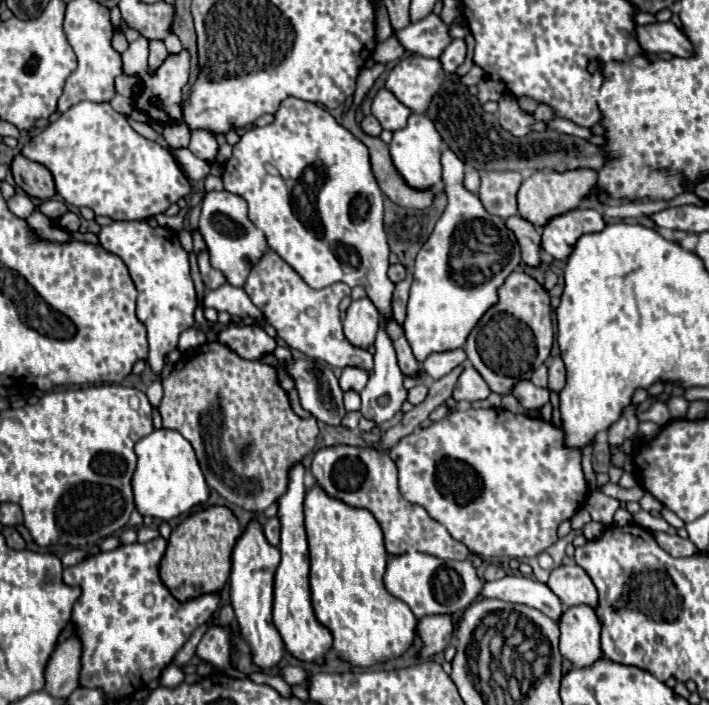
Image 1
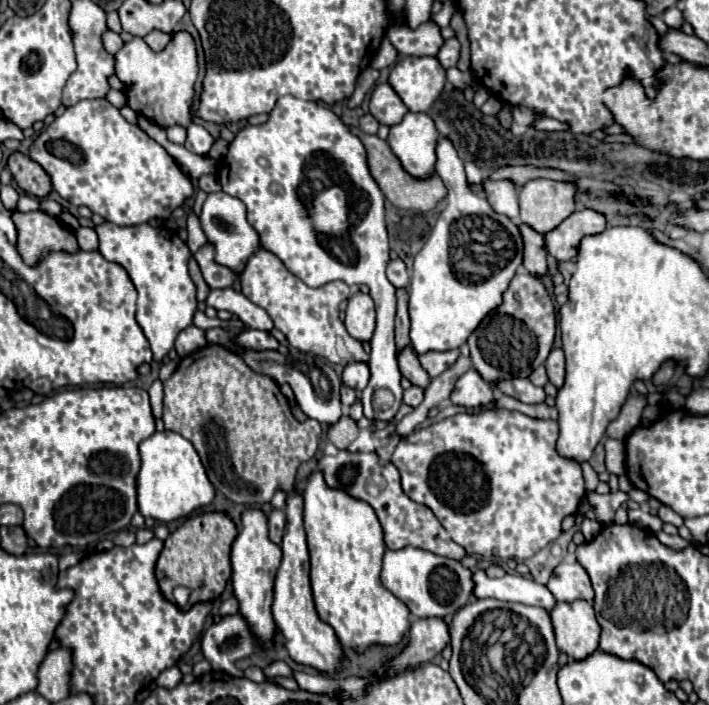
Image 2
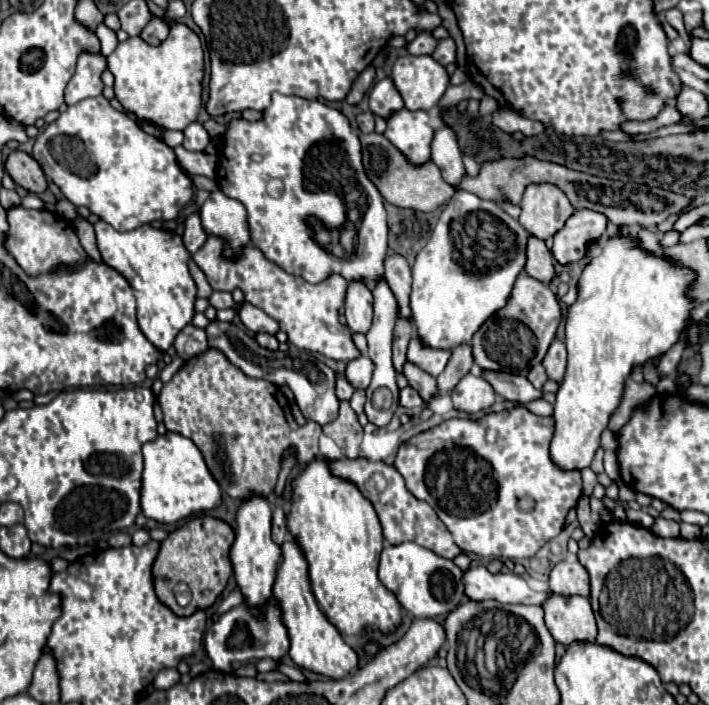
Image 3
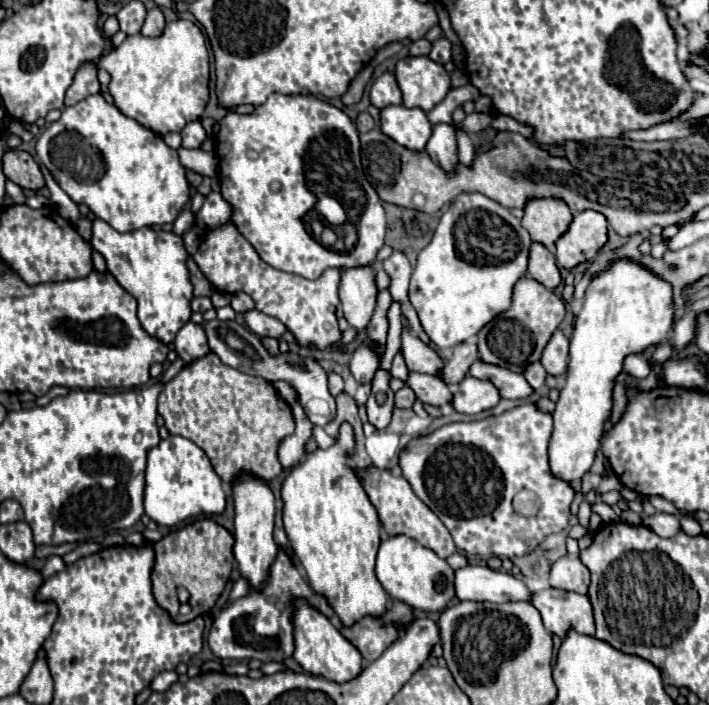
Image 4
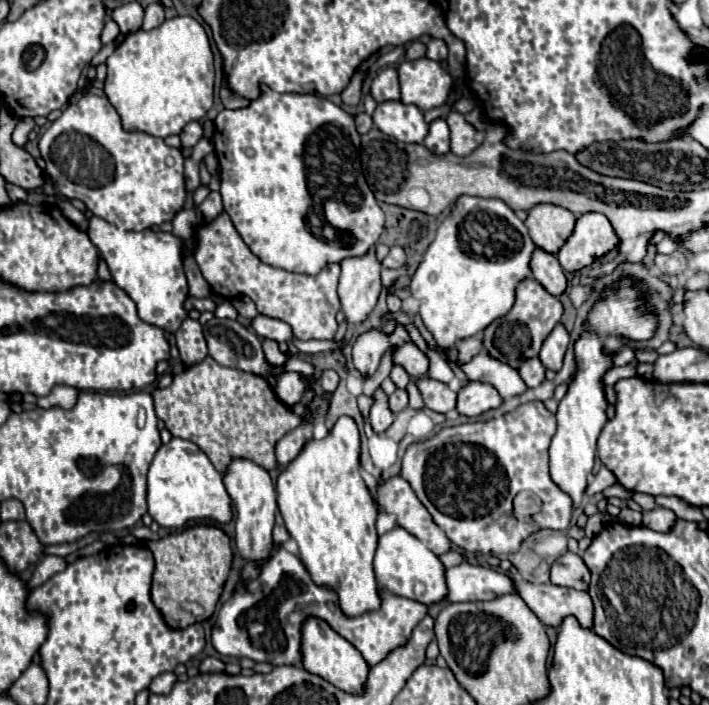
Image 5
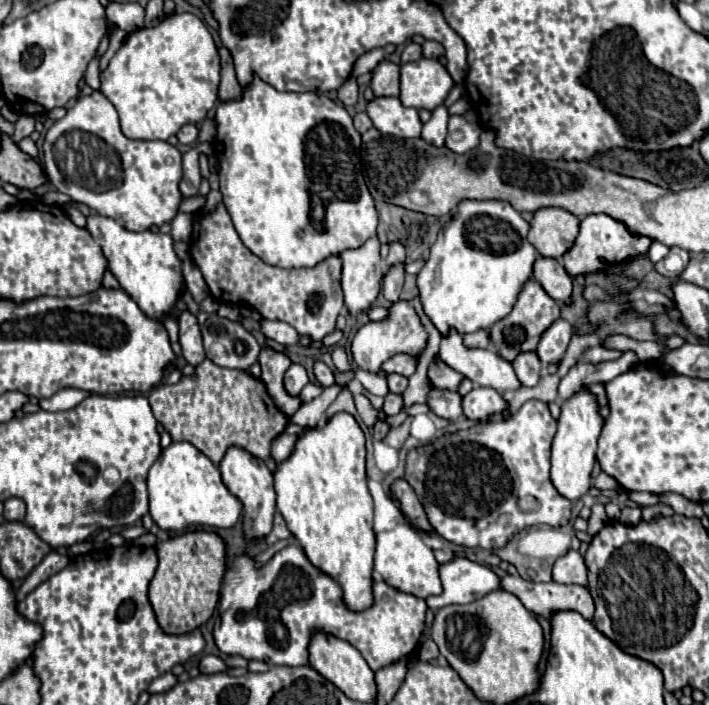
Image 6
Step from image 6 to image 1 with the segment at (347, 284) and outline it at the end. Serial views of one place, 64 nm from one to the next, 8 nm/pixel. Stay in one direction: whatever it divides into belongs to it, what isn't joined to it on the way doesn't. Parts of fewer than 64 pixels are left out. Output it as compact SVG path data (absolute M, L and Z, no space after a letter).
M360 298L354 300L350 304L350 308L346 310L346 318L344 318L344 336L360 348L368 348L378 332L378 320L380 314L376 310L376 306L372 304L372 300L368 298Z

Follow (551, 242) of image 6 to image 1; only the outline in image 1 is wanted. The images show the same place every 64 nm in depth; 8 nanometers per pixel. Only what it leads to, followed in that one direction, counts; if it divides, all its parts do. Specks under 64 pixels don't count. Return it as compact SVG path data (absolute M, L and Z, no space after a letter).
M572 170L572 172L534 172L530 178L526 178L518 190L518 212L524 220L534 224L536 228L542 228L548 224L548 220L562 216L574 208L578 208L584 200L584 196L590 192L590 188L596 184L596 172L594 170Z

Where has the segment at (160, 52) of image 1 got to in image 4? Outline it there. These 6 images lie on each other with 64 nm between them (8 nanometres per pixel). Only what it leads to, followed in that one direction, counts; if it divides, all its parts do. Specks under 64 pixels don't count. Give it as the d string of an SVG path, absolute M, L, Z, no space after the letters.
M156 6L152 10L148 10L146 14L146 20L144 20L144 26L142 26L142 34L144 36L158 36L164 28L164 14L162 10Z

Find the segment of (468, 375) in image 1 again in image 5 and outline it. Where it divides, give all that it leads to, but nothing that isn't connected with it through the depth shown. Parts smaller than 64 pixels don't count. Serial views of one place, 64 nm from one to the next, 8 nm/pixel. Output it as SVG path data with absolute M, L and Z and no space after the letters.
M470 382L466 388L458 392L458 412L464 416L480 416L488 410L494 410L502 404L500 394L490 386L482 382Z

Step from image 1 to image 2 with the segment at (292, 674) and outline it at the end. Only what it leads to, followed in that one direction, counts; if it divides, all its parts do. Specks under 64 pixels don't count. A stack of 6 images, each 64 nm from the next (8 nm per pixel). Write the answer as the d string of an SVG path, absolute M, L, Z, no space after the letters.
M272 660L266 668L264 668L266 676L292 676L292 670L288 668L288 664L284 664L282 660Z

